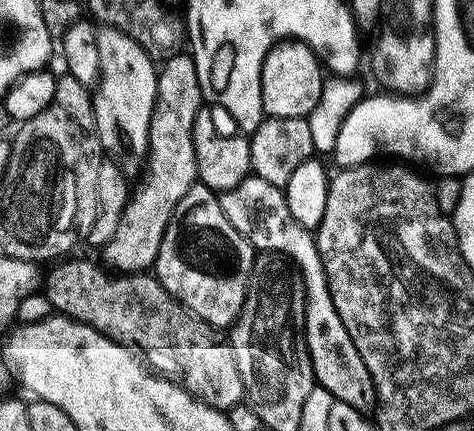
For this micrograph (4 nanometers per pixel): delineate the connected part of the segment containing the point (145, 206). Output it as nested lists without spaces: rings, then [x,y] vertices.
[[[148,149],[148,174],[145,175],[140,190],[137,193],[135,190],[129,196],[122,217],[118,219],[118,229],[102,247],[105,263],[110,268],[117,269],[117,274],[140,275],[155,266],[158,247],[172,218],[174,207],[182,199],[182,195],[198,181],[194,149],[190,149],[188,159],[180,157],[180,153],[182,149],[158,149],[158,153],[154,149]]]

